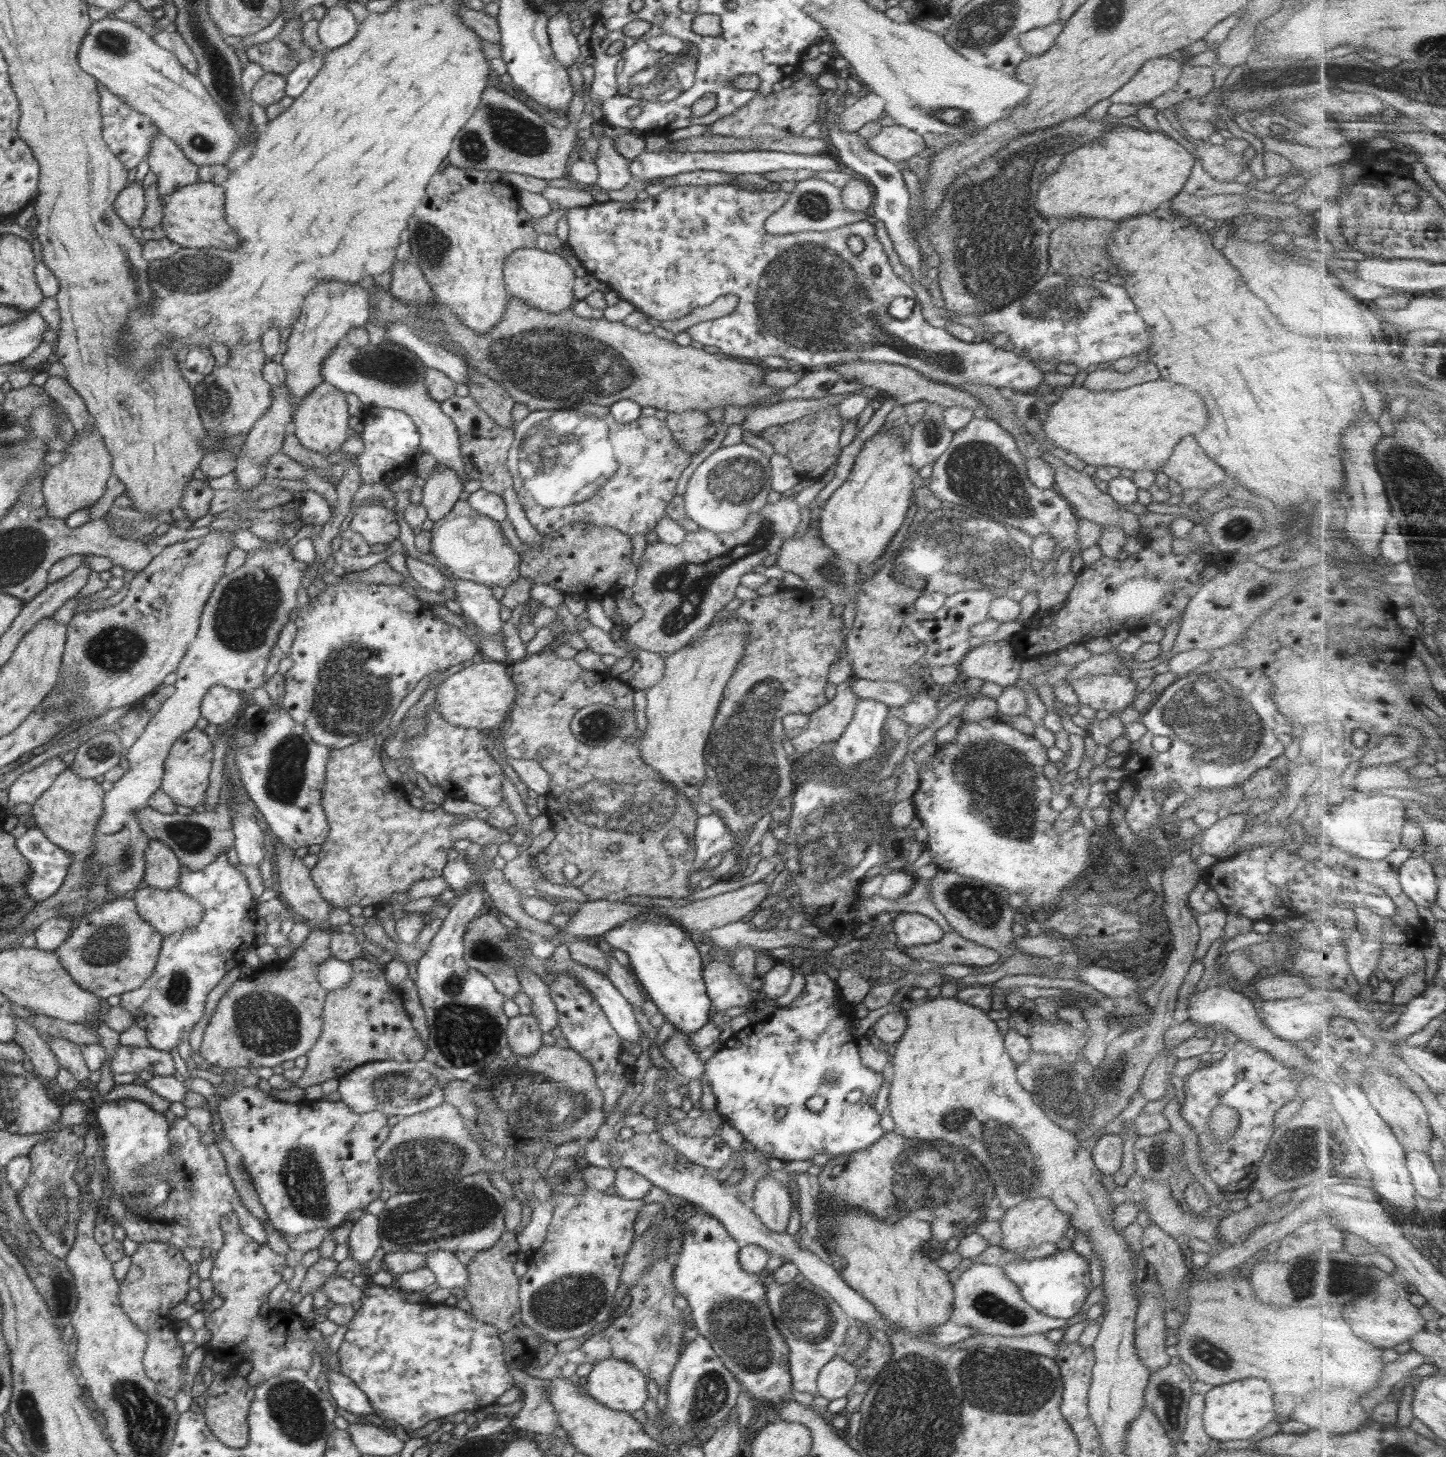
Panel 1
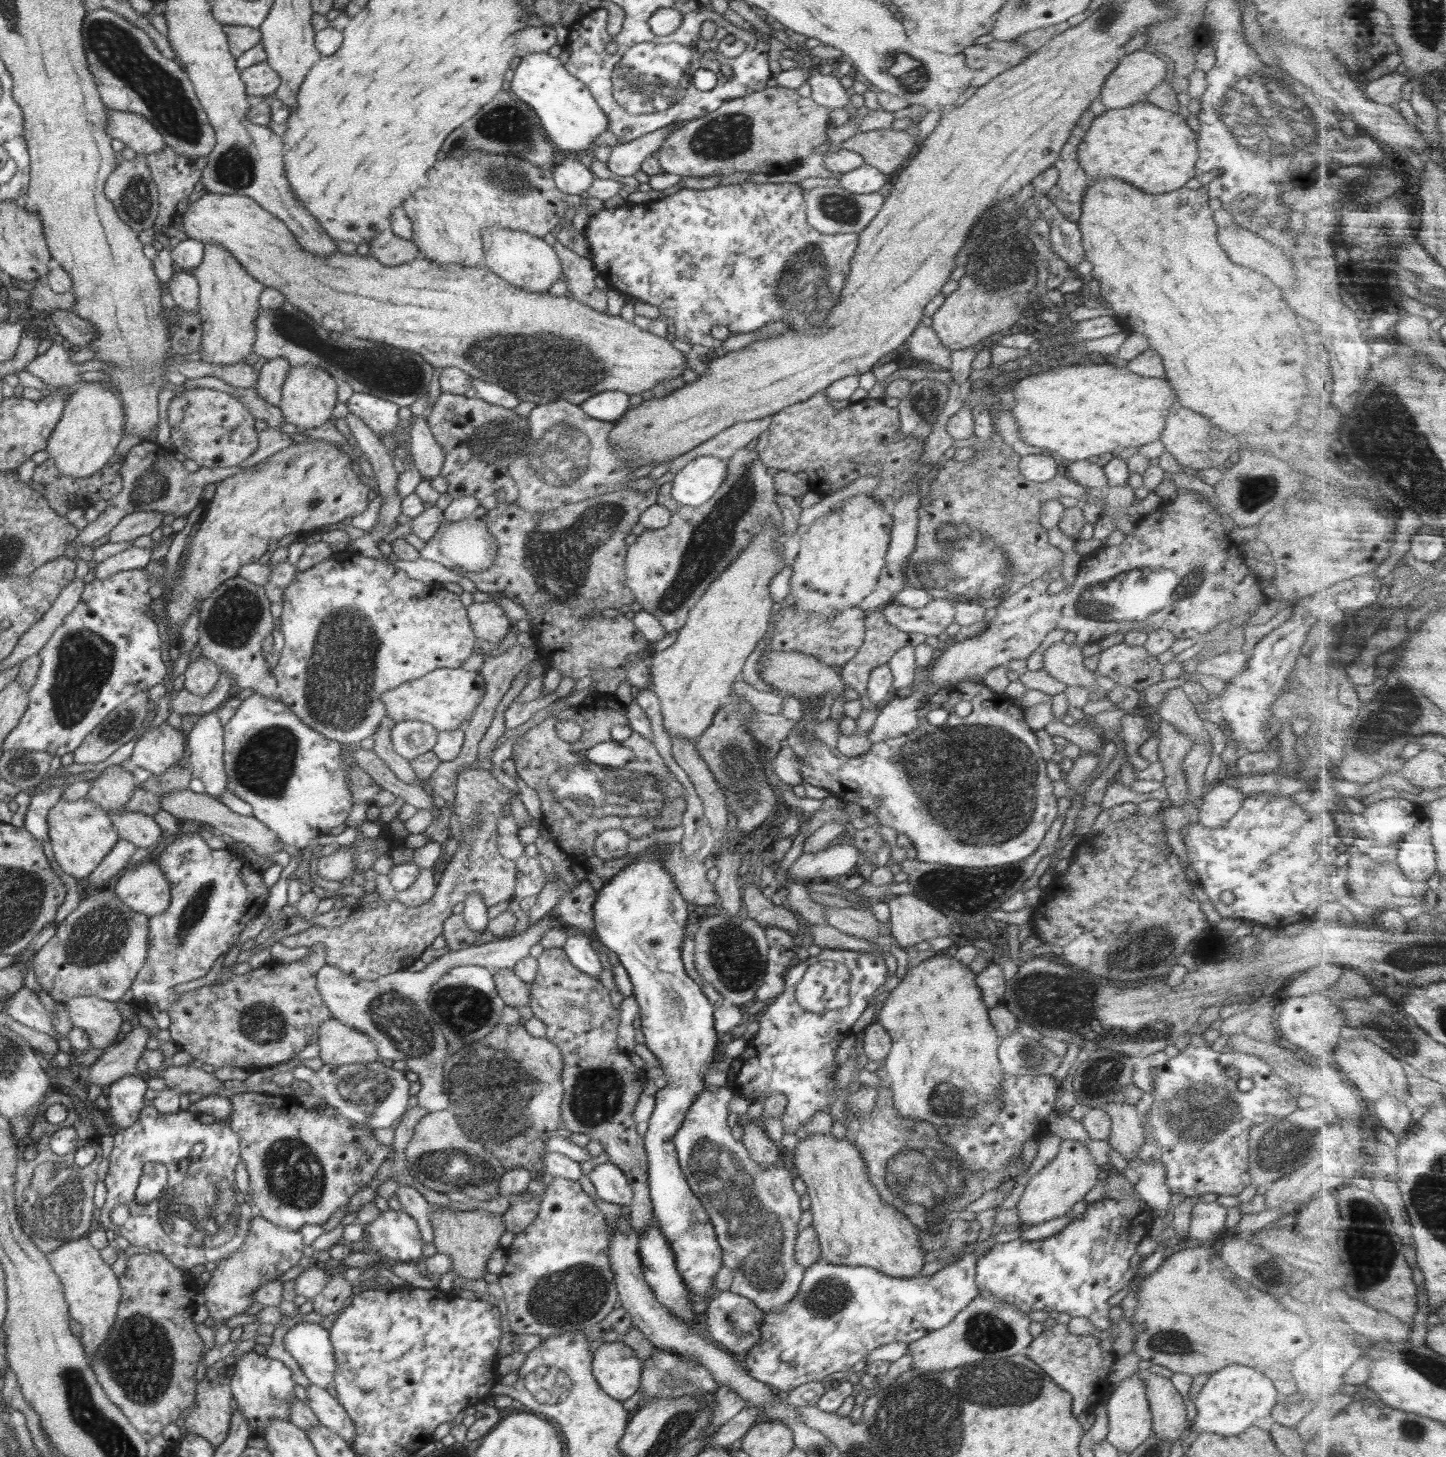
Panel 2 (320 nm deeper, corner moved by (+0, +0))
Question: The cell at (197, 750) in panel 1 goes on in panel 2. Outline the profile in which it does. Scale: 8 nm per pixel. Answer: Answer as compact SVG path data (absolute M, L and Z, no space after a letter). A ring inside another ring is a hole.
M168 724L147 730L138 739L132 756L132 767L144 768L152 775L162 774L170 766L186 758L188 738L180 731Z

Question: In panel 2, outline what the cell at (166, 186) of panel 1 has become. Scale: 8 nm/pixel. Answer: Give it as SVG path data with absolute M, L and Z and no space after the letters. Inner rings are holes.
M107 110L108 135L120 140L127 149L137 154L160 154L164 150L165 140L141 114L128 111Z

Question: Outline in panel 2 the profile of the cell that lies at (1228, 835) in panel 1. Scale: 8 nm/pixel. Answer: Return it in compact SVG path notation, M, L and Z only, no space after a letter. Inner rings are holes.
M1221 781L1204 792L1198 820L1206 828L1217 829L1240 810L1245 794L1231 783Z

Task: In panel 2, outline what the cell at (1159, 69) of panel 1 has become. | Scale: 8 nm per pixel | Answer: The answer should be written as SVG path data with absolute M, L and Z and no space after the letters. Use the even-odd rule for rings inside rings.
M1151 49L1127 54L1118 61L1116 68L1105 78L1099 100L1107 109L1121 109L1135 102L1145 100L1149 90L1160 84L1166 74L1166 61L1154 55Z

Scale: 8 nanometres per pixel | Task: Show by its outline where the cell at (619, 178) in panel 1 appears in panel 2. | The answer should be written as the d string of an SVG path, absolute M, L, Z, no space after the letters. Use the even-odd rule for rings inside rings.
M673 123L631 142L612 147L612 153L607 162L608 170L617 176L634 177L636 172L640 171L644 160L658 151L666 138L674 131L674 125Z

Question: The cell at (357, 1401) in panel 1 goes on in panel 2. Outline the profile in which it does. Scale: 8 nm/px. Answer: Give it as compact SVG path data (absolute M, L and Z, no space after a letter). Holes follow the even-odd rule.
M300 1322L289 1327L283 1345L310 1382L327 1390L336 1370L329 1330L321 1324Z

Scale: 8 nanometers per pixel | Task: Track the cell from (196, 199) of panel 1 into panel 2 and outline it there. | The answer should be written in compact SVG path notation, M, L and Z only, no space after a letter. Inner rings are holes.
M207 192L199 200L190 204L187 211L180 214L184 222L184 230L189 238L197 240L202 244L214 243L215 245L225 246L228 253L232 254L232 258L250 274L252 278L264 286L275 288L280 291L285 300L292 303L292 306L299 308L304 314L313 318L320 326L326 330L350 334L357 339L364 339L372 342L380 342L394 346L394 348L402 348L410 350L419 354L428 364L431 364L436 369L446 367L456 367L468 373L471 377L491 382L503 386L506 390L513 392L523 402L534 402L536 406L542 406L550 402L558 400L565 400L579 406L584 402L584 399L590 398L595 394L600 394L600 391L619 390L626 394L640 394L644 390L651 390L653 386L661 383L663 380L670 380L682 376L684 369L688 368L686 363L686 355L682 351L672 346L666 337L662 338L660 335L652 334L646 330L642 330L636 326L633 321L624 320L620 316L610 315L608 312L603 313L598 310L590 308L587 304L582 304L574 299L572 296L551 295L550 293L539 293L527 291L525 288L514 286L493 274L485 267L470 267L460 265L450 266L436 266L432 262L426 262L421 256L400 264L400 266L384 266L376 260L371 254L354 256L346 256L336 252L334 256L328 258L318 258L312 254L306 254L306 250L302 250L299 244L296 244L292 233L278 218L274 218L270 212L261 208L252 198L248 196L232 195L232 194L215 194Z

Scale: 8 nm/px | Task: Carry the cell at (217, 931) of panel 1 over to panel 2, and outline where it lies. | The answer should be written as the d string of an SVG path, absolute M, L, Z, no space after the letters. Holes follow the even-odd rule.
M199 833L181 835L157 856L159 867L170 883L171 899L163 913L149 917L147 959L132 981L131 990L138 1010L151 1012L151 1008L156 1007L168 1012L181 995L173 991L174 986L202 978L212 970L214 962L225 956L231 945L237 942L248 921L262 912L270 889L264 884L262 871L252 867L245 858L233 855L227 848L210 847Z

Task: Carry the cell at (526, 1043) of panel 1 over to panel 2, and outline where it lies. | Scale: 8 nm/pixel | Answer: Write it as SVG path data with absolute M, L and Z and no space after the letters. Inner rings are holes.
M497 969L493 971L493 979L497 993L506 1005L518 1008L529 1004L529 985L516 976L513 969Z

